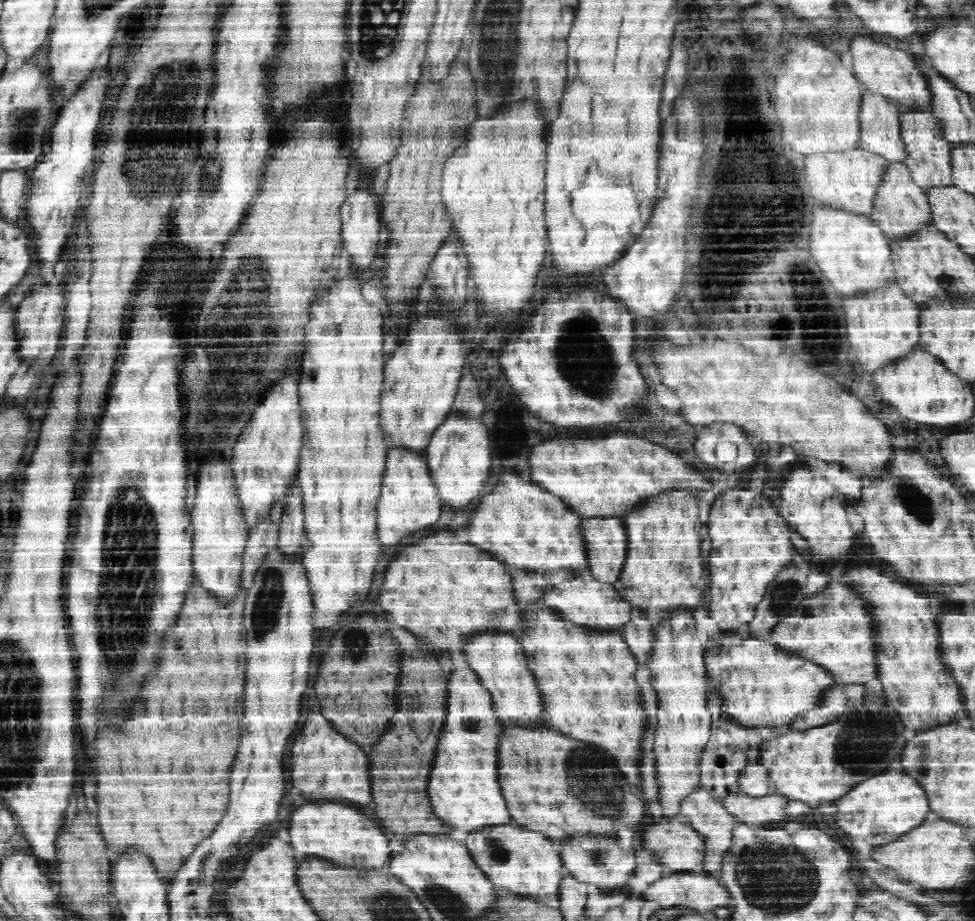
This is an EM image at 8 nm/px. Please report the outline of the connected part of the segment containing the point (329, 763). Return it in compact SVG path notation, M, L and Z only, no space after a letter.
M314 712L293 743L289 772L292 784L300 788L306 798L348 800L358 804L372 802L371 760L368 760L368 754L346 736L338 734L324 714Z

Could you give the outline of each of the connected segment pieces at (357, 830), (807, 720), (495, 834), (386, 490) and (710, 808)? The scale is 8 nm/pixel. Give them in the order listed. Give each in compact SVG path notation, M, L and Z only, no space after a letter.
M306 804L298 808L290 820L290 838L296 852L306 856L326 858L332 864L380 870L390 864L392 850L388 848L388 836L364 814L342 804Z
M836 684L827 690L824 694L820 706L814 710L807 710L802 713L796 720L789 723L789 728L795 731L805 731L814 727L822 726L834 722L846 710L847 695L844 694L844 688Z
M488 826L472 832L466 838L466 846L478 866L496 884L495 888L506 888L508 892L528 896L534 902L546 902L560 894L567 872L562 864L563 858L550 838L518 826Z
M392 449L387 452L377 512L378 540L384 548L392 548L438 522L442 501L423 454L404 449Z
M703 788L684 800L681 814L686 822L708 838L704 871L715 876L715 871L721 866L724 850L731 844L737 817L728 812L722 800L714 798Z

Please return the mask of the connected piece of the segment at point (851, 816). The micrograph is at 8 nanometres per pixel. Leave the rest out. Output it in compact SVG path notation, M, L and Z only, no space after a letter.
M888 770L880 776L872 776L866 782L860 782L860 786L856 786L836 804L838 826L852 838L866 840L872 846L896 842L900 836L926 821L930 812L926 790L912 776L908 776L907 772L900 770Z

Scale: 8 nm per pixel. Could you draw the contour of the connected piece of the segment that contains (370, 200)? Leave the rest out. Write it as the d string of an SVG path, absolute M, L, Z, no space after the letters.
M366 187L357 190L341 206L340 228L344 252L352 270L366 270L376 256L378 242L378 206L376 196L370 196Z

